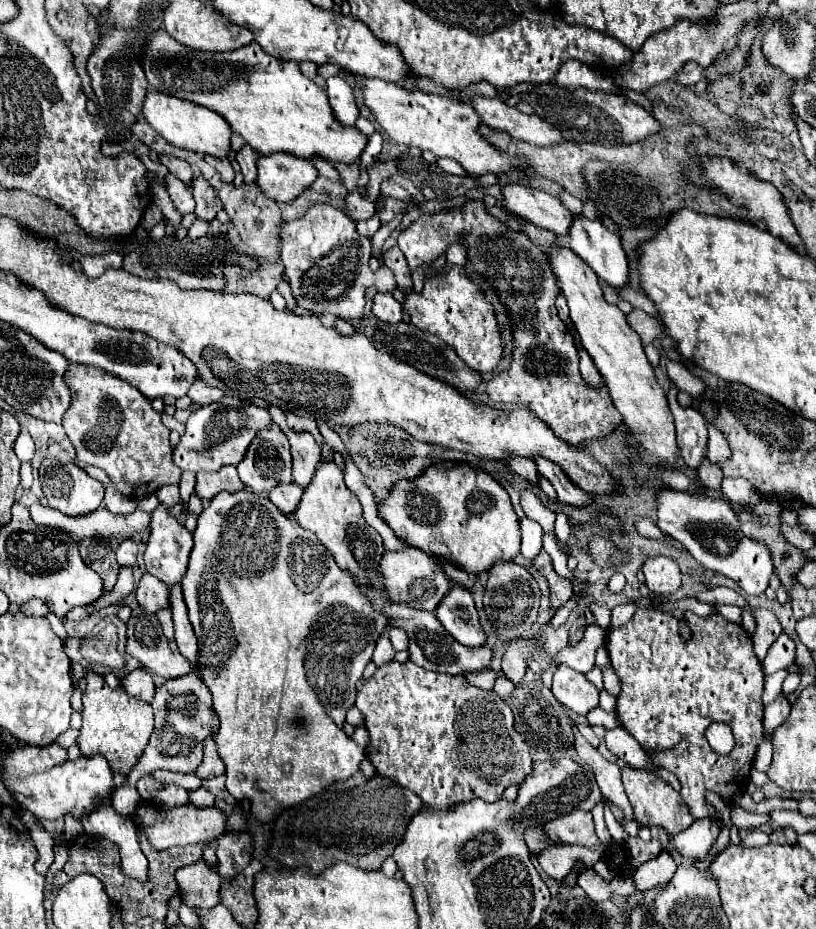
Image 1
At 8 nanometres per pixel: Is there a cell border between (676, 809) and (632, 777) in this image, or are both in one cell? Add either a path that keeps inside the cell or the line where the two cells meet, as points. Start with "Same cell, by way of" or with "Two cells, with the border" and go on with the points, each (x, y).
Same cell, by way of (660, 816)

